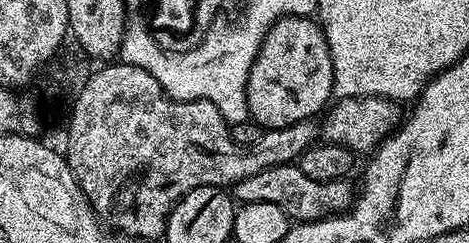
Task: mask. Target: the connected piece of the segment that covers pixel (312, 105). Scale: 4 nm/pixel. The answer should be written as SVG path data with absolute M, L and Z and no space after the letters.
M314 16L280 17L263 36L259 53L247 80L247 112L250 120L262 125L264 130L289 127L293 123L312 120L328 108L333 97L333 59L329 55L329 43L323 34L322 24Z

